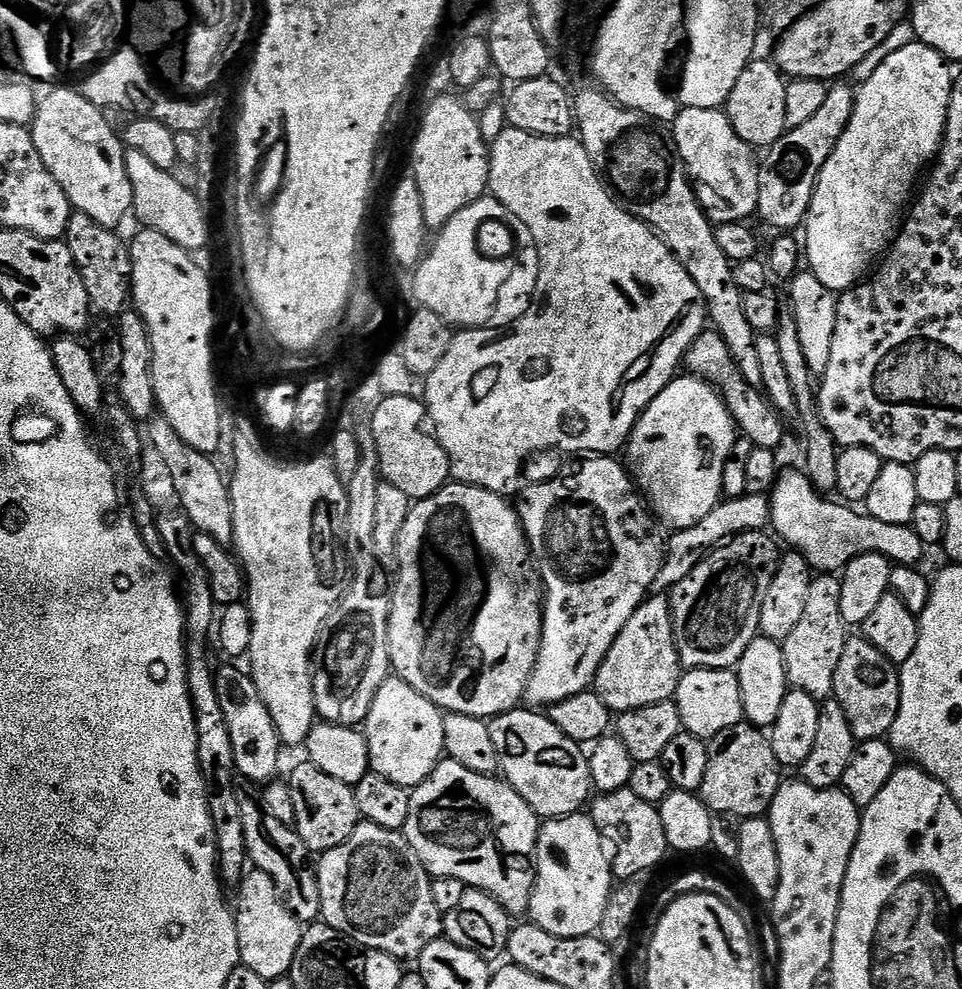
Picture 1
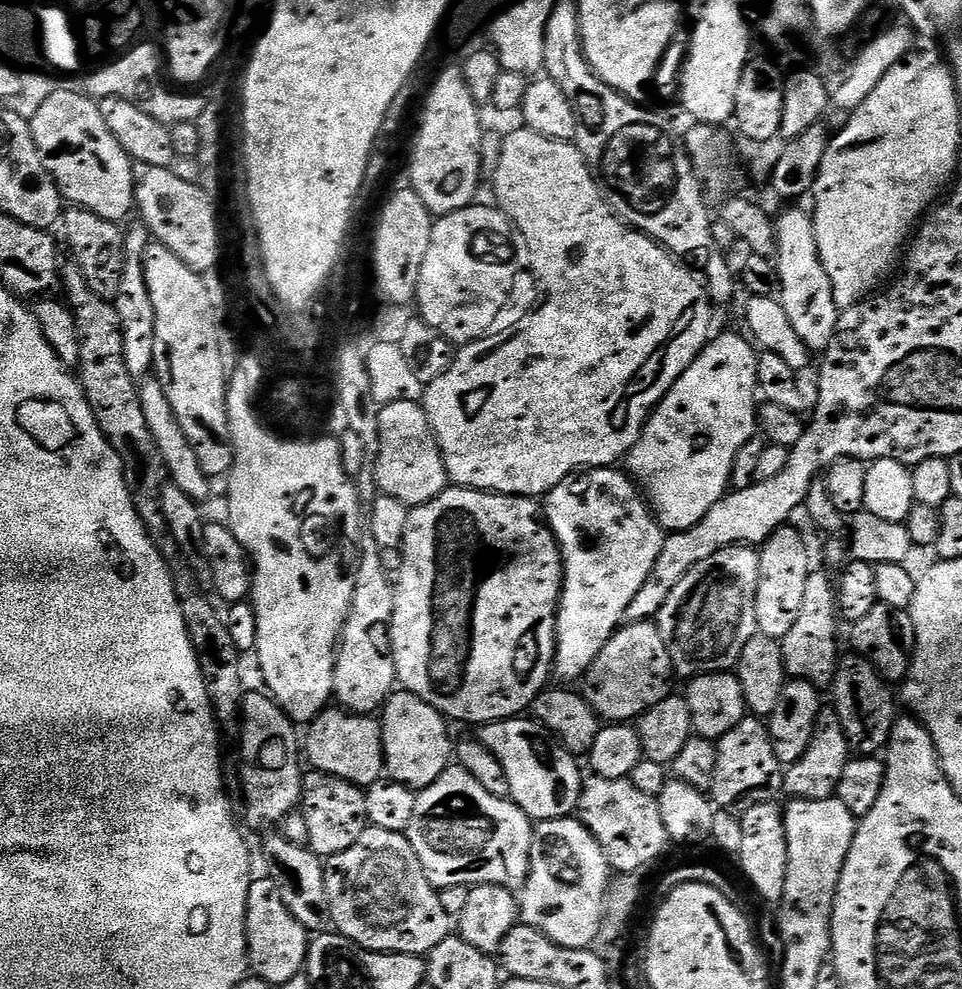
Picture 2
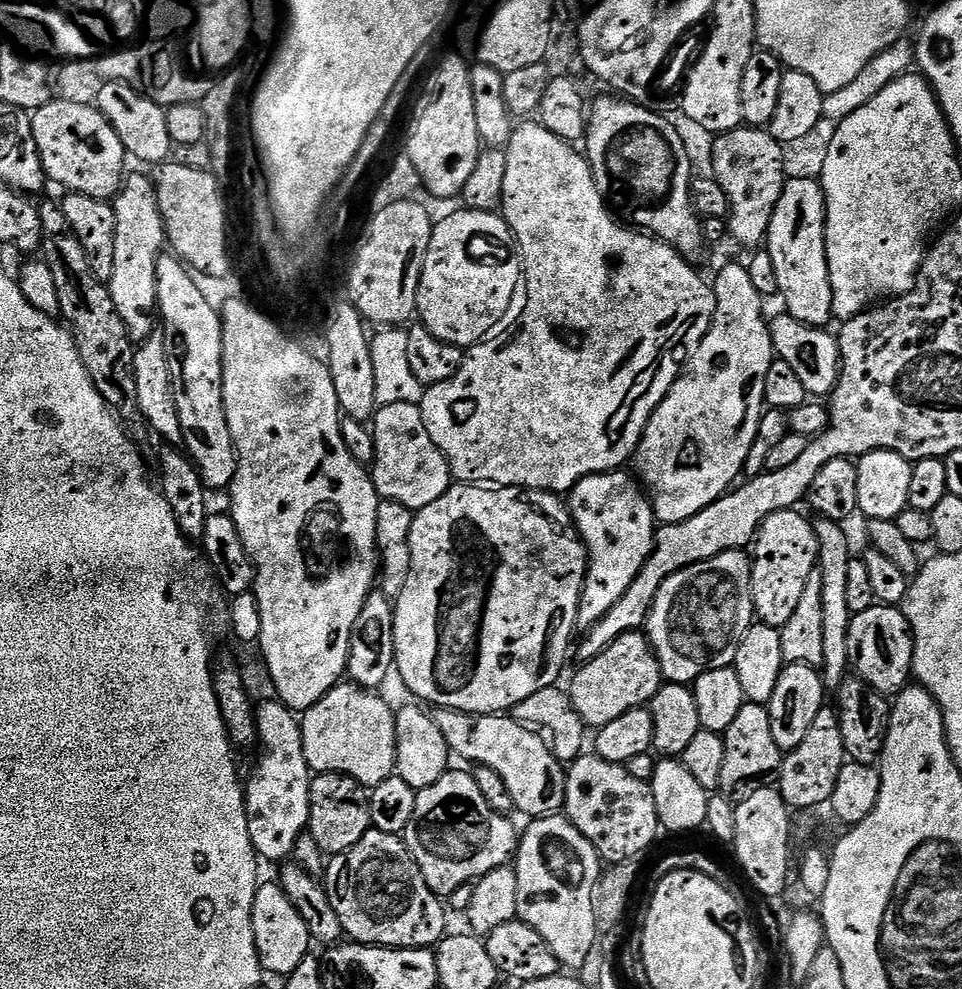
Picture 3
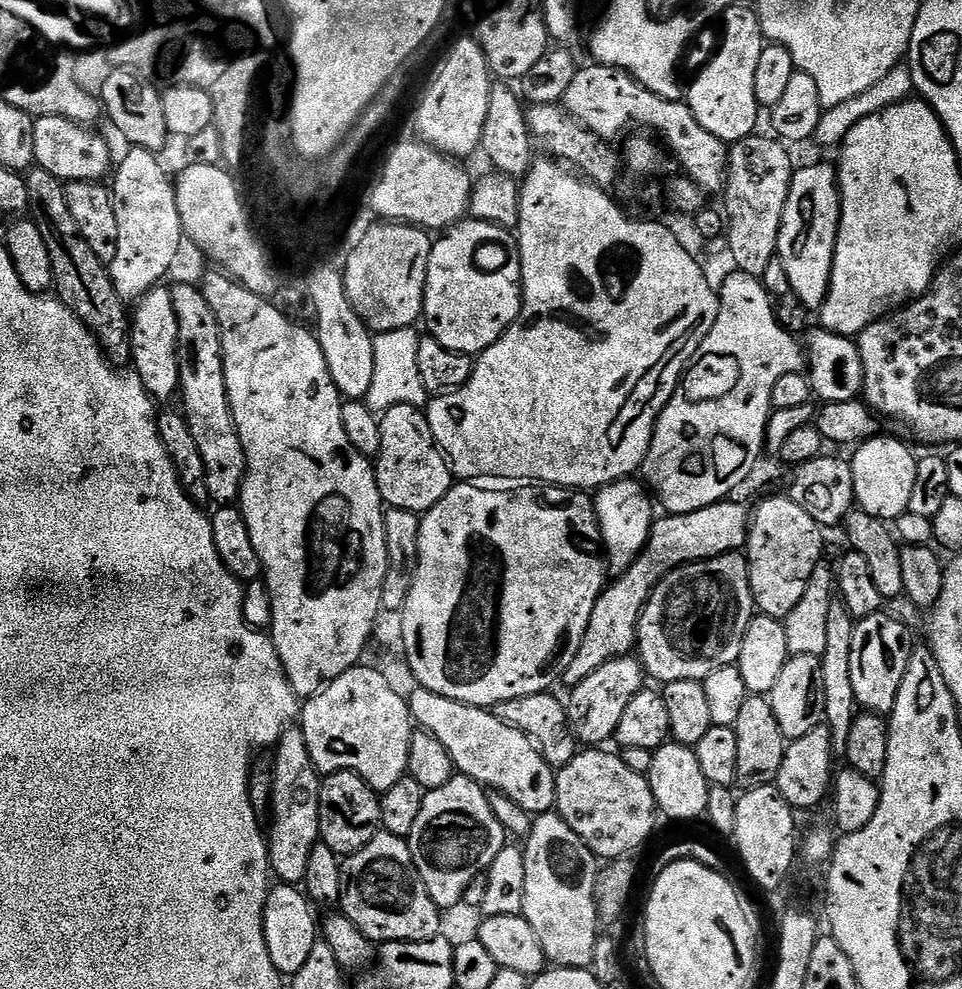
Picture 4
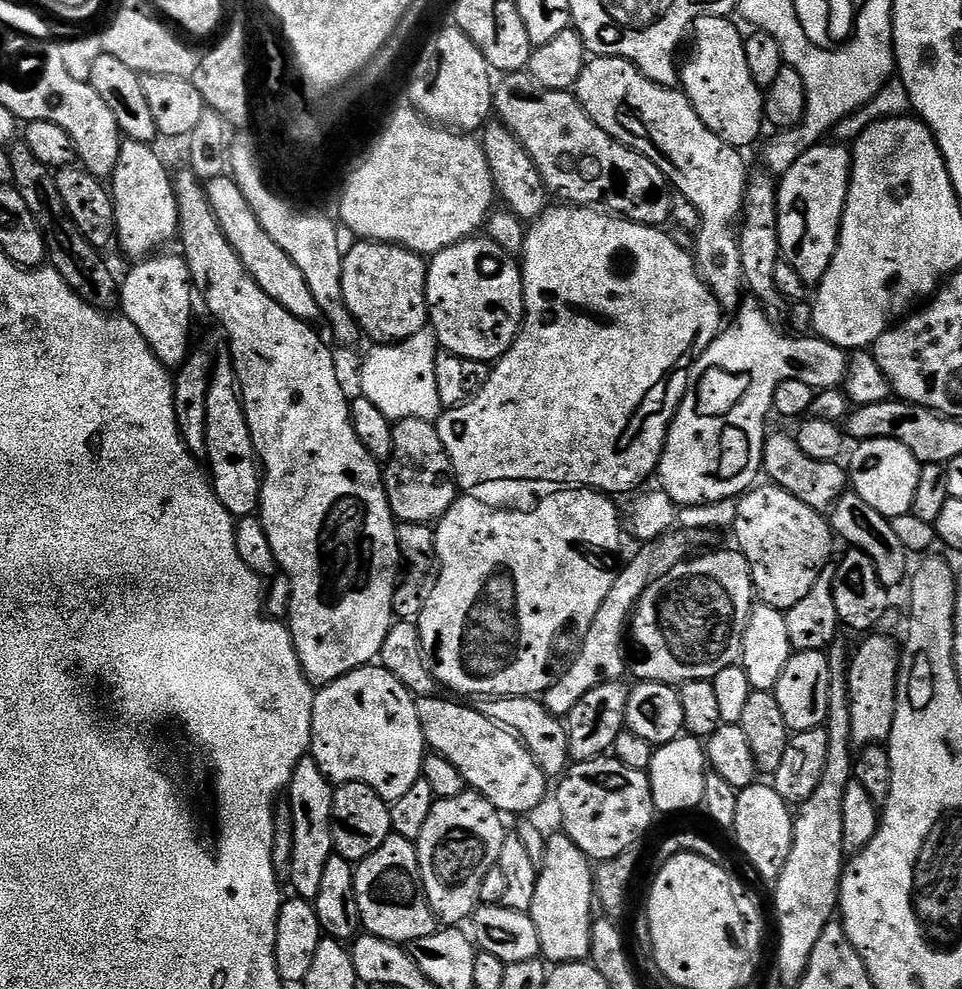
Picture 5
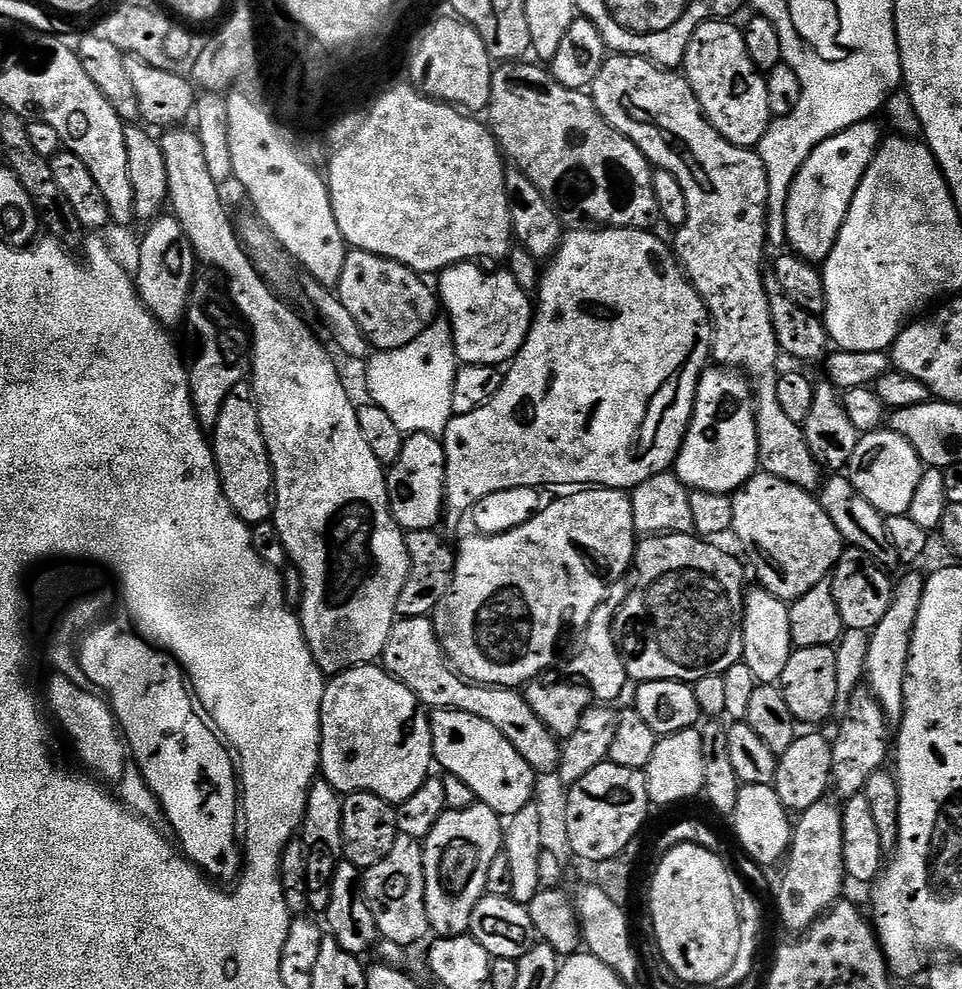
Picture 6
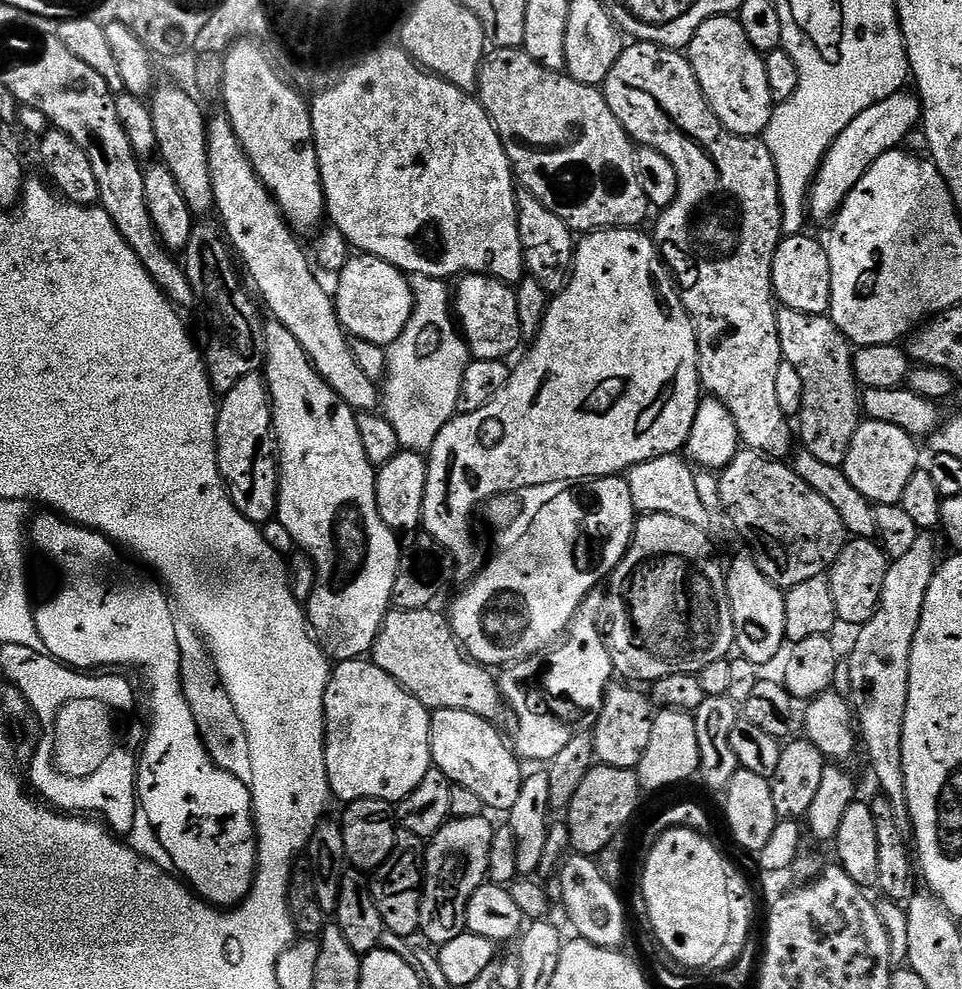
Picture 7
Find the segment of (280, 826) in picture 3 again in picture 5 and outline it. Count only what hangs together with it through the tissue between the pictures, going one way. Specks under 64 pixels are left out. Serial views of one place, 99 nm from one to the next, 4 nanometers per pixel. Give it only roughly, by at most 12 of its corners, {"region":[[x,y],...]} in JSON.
{"region":[[304,755],[286,795],[293,808],[290,881],[316,901],[334,854],[334,785]]}

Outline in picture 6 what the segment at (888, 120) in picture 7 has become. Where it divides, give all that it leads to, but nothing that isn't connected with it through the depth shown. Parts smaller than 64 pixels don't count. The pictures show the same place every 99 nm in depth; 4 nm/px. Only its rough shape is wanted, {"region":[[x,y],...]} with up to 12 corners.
{"region":[[875,119],[826,138],[786,202],[787,247],[832,253],[882,143]]}

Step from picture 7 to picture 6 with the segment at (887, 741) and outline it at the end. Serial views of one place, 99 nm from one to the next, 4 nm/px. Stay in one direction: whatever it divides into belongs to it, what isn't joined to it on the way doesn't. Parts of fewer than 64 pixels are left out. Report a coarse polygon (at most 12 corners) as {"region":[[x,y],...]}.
{"region":[[925,577],[895,585],[873,628],[866,687],[889,725],[904,716],[904,679]]}

